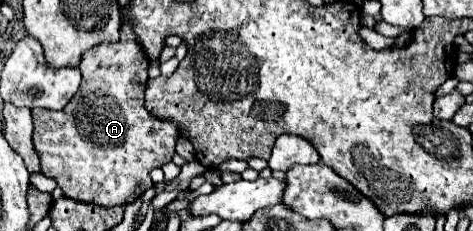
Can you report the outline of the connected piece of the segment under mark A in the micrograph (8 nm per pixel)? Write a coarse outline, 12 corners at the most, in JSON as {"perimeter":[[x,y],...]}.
{"perimeter":[[132,29],[82,55],[62,111],[32,109],[66,197],[132,203],[178,127],[146,111]]}

